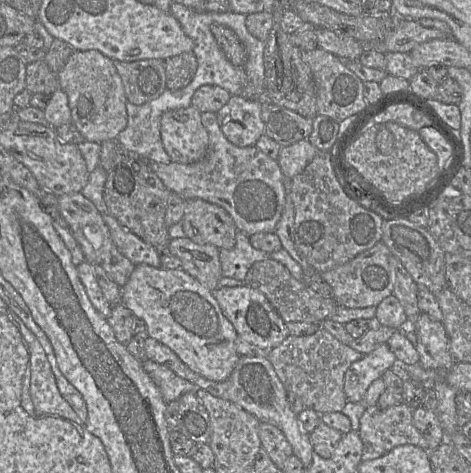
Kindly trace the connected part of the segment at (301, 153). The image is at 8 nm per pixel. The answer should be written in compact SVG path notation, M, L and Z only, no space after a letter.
M307 139L300 140L292 145L281 147L279 152L277 162L280 166L280 169L283 175L286 178L292 179L297 174L301 173L304 168L313 160L313 158L318 154L318 152L329 152L329 151L319 151L315 146L313 146Z

